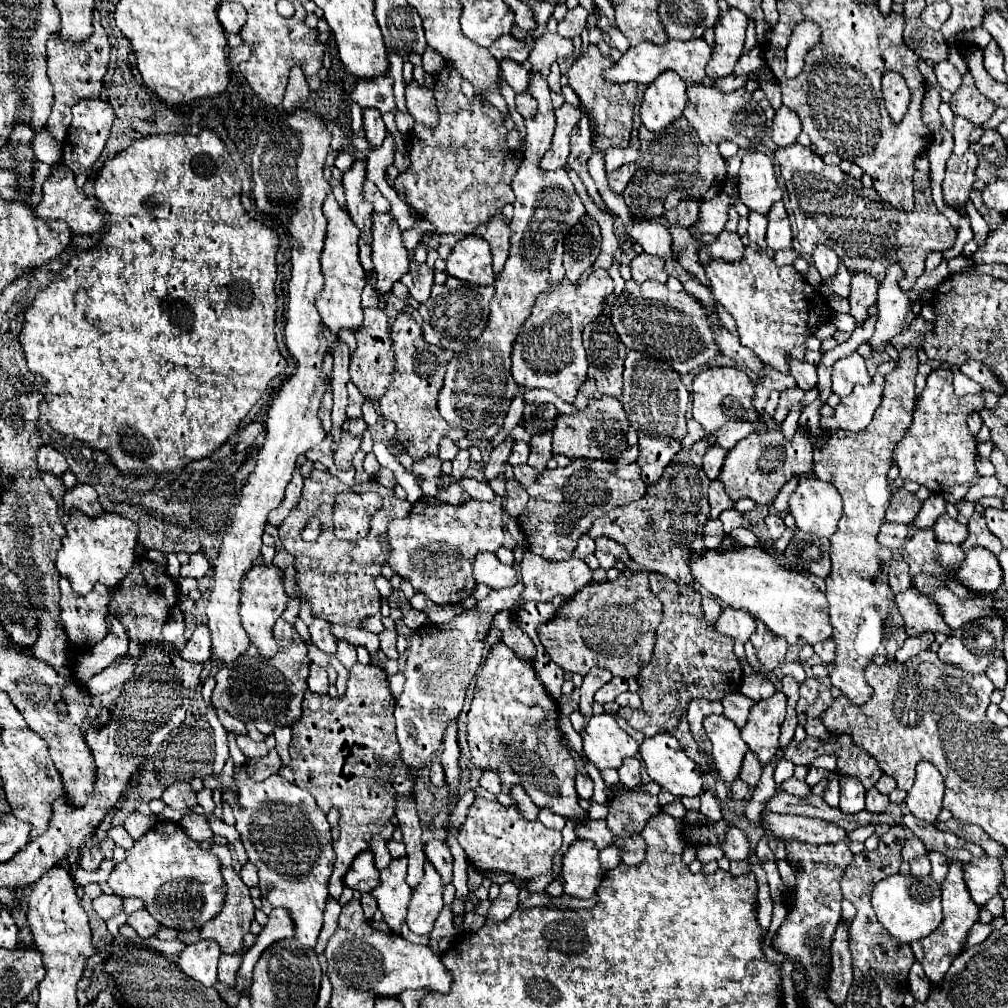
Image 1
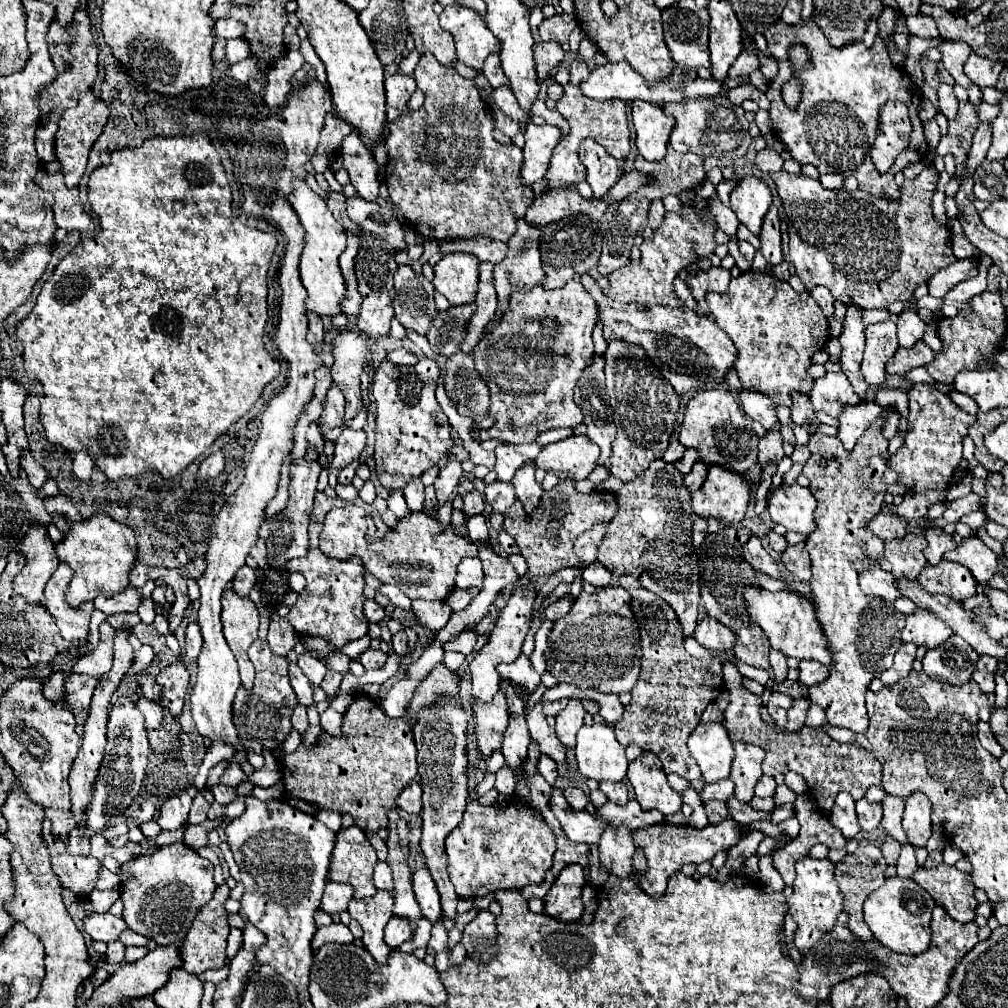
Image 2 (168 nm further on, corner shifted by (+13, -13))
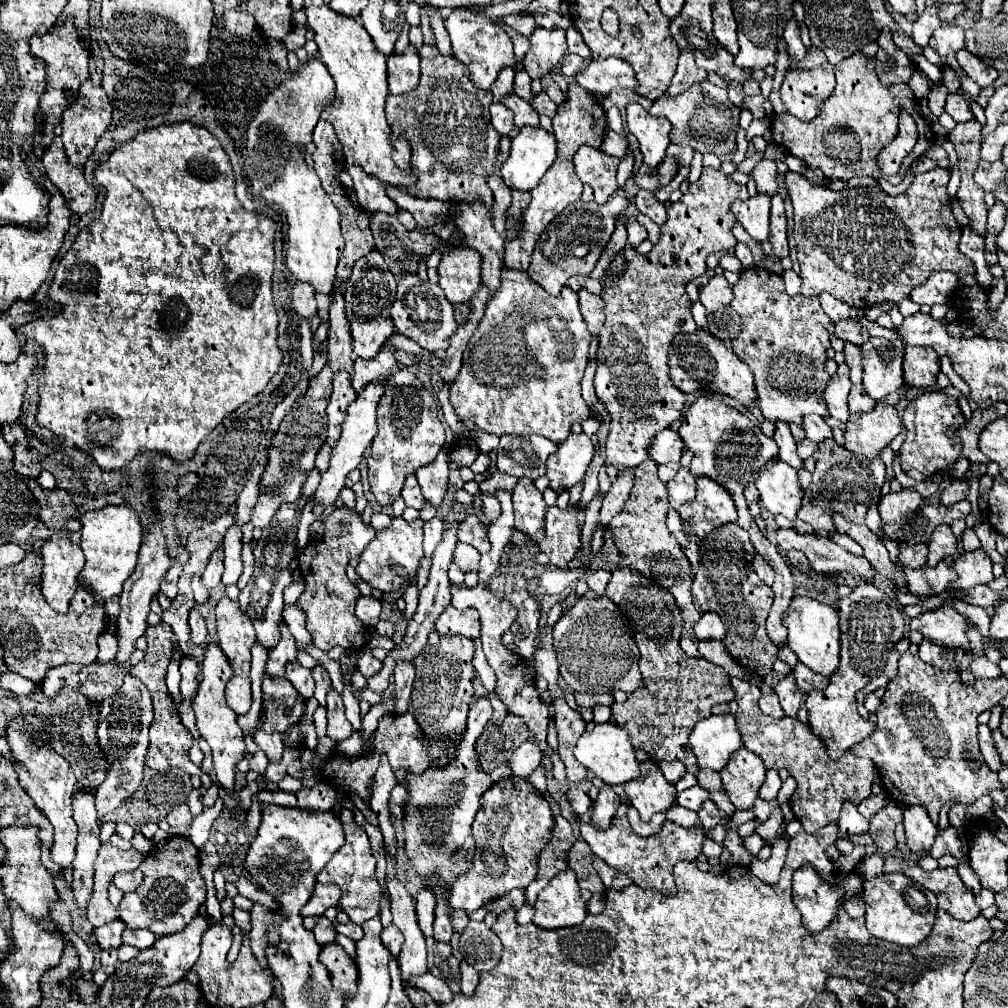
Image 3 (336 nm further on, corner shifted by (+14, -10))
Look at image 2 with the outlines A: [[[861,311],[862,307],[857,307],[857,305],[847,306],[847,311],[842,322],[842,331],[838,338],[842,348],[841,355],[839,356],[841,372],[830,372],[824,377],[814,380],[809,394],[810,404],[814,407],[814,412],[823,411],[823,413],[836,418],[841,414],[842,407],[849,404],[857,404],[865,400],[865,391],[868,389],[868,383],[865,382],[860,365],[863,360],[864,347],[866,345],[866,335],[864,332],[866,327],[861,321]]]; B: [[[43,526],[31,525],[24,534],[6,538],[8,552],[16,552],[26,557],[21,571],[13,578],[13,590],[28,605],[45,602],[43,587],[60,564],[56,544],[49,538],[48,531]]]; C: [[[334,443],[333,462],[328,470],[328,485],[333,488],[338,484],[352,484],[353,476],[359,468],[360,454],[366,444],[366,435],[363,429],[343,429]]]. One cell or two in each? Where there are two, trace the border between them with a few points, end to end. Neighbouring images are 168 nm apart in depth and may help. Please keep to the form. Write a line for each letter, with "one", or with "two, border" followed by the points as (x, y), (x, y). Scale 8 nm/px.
A: two, border (841, 372), (848, 378), (853, 390), (862, 399)
B: one
C: two, border (358, 458), (347, 464), (338, 473), (338, 483)

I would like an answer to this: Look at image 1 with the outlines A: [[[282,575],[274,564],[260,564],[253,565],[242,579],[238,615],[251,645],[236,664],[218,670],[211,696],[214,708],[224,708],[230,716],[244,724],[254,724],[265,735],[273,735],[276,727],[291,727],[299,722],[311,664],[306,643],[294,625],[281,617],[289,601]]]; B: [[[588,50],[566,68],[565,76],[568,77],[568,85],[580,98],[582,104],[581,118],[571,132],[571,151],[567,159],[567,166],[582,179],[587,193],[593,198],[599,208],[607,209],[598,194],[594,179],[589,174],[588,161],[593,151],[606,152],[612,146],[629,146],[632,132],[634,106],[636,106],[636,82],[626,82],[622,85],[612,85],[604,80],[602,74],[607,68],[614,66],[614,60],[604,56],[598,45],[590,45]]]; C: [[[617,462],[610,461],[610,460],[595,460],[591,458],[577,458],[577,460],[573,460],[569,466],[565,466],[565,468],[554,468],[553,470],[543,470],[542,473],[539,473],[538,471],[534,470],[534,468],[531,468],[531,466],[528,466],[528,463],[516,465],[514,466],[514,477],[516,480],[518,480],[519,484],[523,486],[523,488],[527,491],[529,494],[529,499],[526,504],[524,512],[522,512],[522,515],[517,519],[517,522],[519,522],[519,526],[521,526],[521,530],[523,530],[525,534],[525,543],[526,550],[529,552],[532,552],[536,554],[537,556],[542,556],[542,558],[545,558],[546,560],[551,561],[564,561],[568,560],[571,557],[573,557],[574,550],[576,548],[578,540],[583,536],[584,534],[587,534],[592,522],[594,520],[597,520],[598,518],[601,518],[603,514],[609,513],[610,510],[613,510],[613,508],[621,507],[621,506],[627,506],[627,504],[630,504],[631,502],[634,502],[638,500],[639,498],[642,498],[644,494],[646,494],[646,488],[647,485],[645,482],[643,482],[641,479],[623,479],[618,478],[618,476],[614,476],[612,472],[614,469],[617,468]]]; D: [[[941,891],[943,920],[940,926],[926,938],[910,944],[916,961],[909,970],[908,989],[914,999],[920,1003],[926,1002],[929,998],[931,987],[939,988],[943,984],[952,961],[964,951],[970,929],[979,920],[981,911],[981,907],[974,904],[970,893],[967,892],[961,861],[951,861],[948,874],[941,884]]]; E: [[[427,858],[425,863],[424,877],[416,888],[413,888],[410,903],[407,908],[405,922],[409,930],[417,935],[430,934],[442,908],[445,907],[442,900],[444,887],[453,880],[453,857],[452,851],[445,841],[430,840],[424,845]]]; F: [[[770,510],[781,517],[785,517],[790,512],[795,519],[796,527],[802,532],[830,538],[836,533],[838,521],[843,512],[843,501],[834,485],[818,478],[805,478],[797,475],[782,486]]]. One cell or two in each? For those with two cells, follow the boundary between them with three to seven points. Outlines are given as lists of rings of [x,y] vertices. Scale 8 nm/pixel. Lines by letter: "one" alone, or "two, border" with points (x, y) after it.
A: two, border (281, 617), (273, 624), (271, 630), (277, 646), (274, 655), (263, 657), (251, 645)
B: two, border (582, 107), (589, 119), (591, 127), (590, 145), (593, 150)
C: one
D: two, border (916, 961), (921, 965), (923, 973), (931, 986)
E: two, border (426, 861), (433, 867), (444, 886)
F: two, border (801, 477), (787, 500), (789, 511)

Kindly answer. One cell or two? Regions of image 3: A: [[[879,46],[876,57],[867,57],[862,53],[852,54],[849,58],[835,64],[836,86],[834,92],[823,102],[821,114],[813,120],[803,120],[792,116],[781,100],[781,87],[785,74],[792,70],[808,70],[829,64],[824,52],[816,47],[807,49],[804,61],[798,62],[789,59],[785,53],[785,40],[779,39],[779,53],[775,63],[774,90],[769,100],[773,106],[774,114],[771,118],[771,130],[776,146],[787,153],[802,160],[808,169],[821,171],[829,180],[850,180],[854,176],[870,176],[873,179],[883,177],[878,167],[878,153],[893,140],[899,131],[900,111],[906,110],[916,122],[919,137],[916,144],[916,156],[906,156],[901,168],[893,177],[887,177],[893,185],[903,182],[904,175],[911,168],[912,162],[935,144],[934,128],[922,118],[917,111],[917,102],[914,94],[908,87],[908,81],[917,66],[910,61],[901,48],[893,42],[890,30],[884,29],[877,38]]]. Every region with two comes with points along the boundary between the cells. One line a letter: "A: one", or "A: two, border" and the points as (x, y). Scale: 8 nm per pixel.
A: two, border (875, 58), (875, 73), (885, 86), (900, 82), (907, 83)

